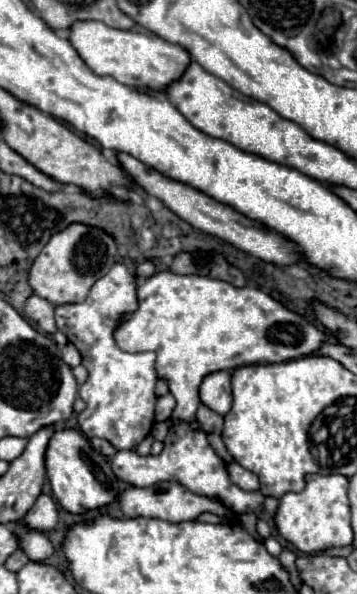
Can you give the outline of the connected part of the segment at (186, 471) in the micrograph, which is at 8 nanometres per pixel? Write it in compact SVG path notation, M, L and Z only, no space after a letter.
M199 422L173 424L169 428L169 434L163 444L165 444L165 448L157 456L151 456L151 454L141 456L133 450L119 450L111 460L111 468L113 468L115 476L125 480L131 486L141 486L141 488L147 488L147 486L153 486L157 482L165 482L165 480L179 482L183 488L187 488L193 494L201 494L201 496L219 500L227 510L231 510L235 514L255 512L263 504L265 496L261 492L249 494L249 492L243 492L241 488L237 488L235 484L231 484L225 462L209 446L207 434L203 432L203 428L199 428Z

